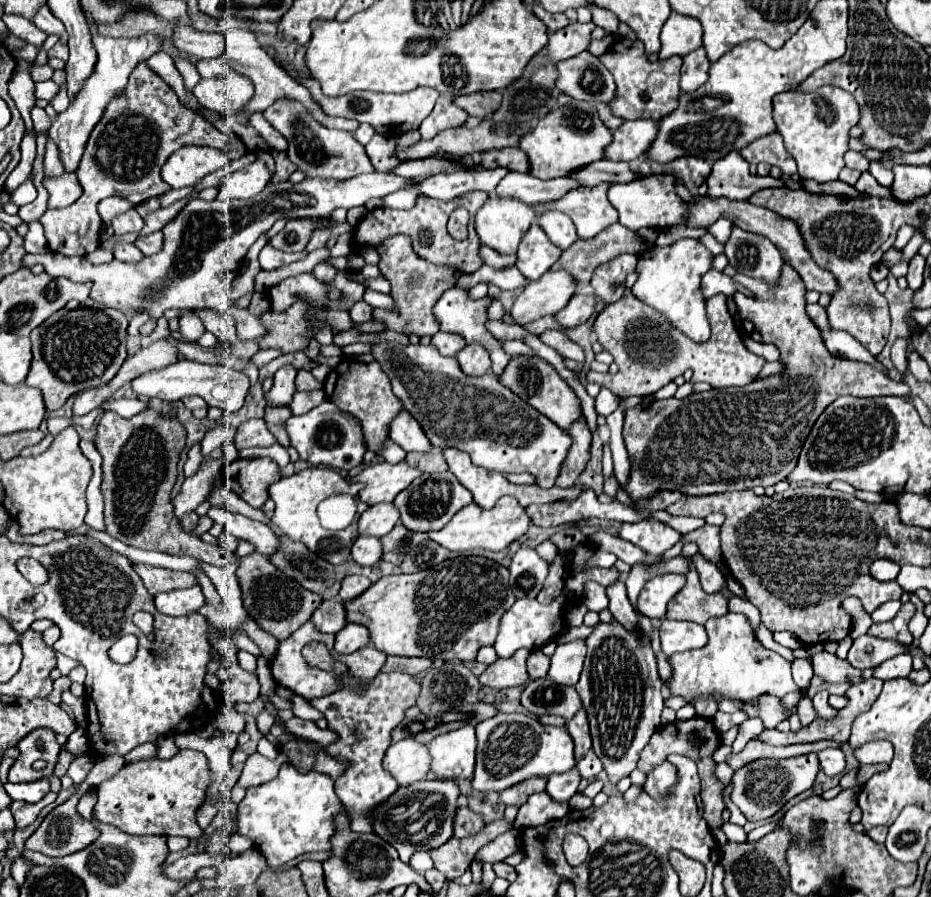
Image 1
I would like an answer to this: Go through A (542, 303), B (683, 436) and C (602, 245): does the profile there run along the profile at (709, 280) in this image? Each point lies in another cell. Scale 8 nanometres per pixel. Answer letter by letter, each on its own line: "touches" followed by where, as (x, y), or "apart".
A: apart
B: touches (740, 284)
C: apart

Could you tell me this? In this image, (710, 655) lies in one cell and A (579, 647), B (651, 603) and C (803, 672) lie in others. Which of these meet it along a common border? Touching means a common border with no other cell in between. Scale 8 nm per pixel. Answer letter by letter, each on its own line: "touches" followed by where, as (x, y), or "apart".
A: apart
B: apart
C: touches (792, 677)

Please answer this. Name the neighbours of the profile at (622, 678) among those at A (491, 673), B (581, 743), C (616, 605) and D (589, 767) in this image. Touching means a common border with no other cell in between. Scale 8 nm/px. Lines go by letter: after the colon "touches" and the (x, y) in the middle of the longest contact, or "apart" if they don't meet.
A: apart
B: touches (588, 725)
C: touches (623, 628)
D: touches (598, 759)

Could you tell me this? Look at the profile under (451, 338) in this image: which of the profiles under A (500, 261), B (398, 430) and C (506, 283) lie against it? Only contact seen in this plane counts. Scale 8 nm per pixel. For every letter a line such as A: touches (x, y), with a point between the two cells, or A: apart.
A: apart
B: apart
C: apart

